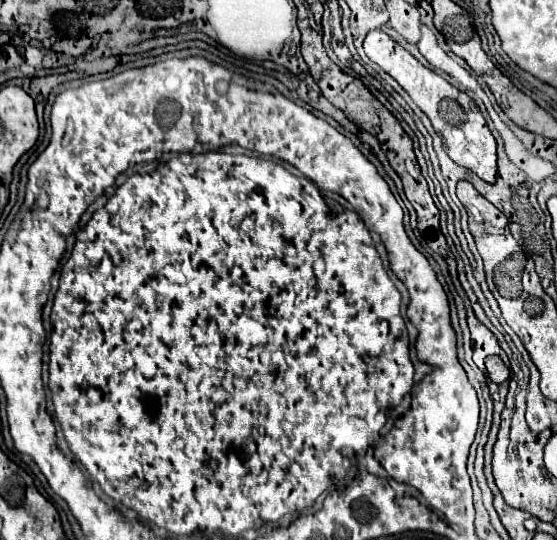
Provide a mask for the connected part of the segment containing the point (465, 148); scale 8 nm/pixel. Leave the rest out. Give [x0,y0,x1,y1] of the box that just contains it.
[363,30,497,182]

